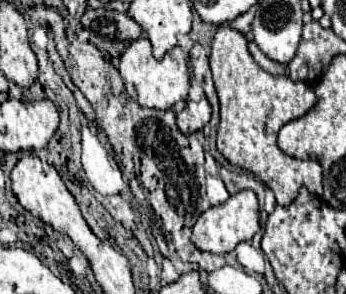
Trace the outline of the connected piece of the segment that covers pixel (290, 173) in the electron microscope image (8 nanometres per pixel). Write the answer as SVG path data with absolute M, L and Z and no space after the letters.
M219 28L217 30L213 44L211 44L209 62L211 62L215 90L217 90L219 104L221 104L221 122L217 128L217 148L229 160L229 164L243 168L247 172L253 172L267 188L273 190L279 206L291 204L295 200L295 196L299 194L301 186L305 186L313 196L321 196L323 194L322 167L317 162L303 162L303 160L291 158L285 152L281 152L277 146L279 128L283 124L295 120L295 118L301 118L303 114L307 114L313 108L317 98L315 98L315 92L311 90L311 86L305 82L293 82L285 74L281 74L281 76L267 74L263 68L257 66L257 62L249 54L247 38L243 34L239 34L237 30L231 30L231 28Z

